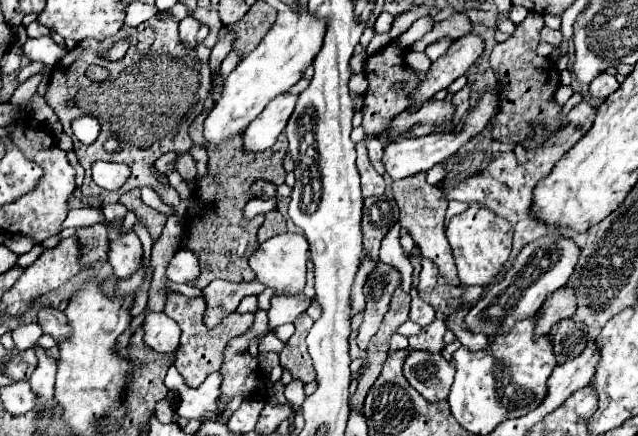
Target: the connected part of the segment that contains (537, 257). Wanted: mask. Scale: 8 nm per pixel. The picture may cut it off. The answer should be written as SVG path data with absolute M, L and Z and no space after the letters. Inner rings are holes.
M559 233L545 235L537 241L531 241L521 249L513 267L503 275L497 285L491 285L485 295L479 299L475 307L465 317L465 325L473 333L497 333L497 329L509 331L517 321L535 315L549 293L561 289L575 271L577 259L581 255L581 247L577 247L571 239L565 239Z

